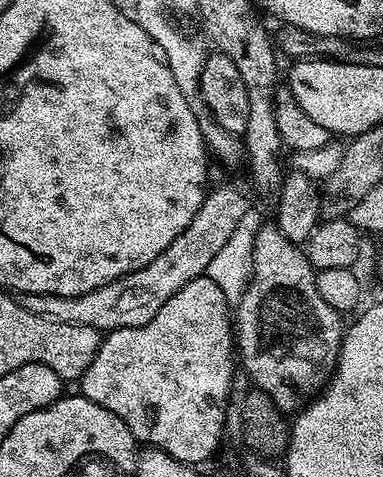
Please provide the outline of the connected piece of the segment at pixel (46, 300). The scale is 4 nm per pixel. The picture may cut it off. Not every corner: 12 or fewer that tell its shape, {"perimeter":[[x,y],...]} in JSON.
{"perimeter":[[204,197],[145,268],[81,296],[24,294],[29,312],[100,332],[149,324],[225,248],[247,198]]}

